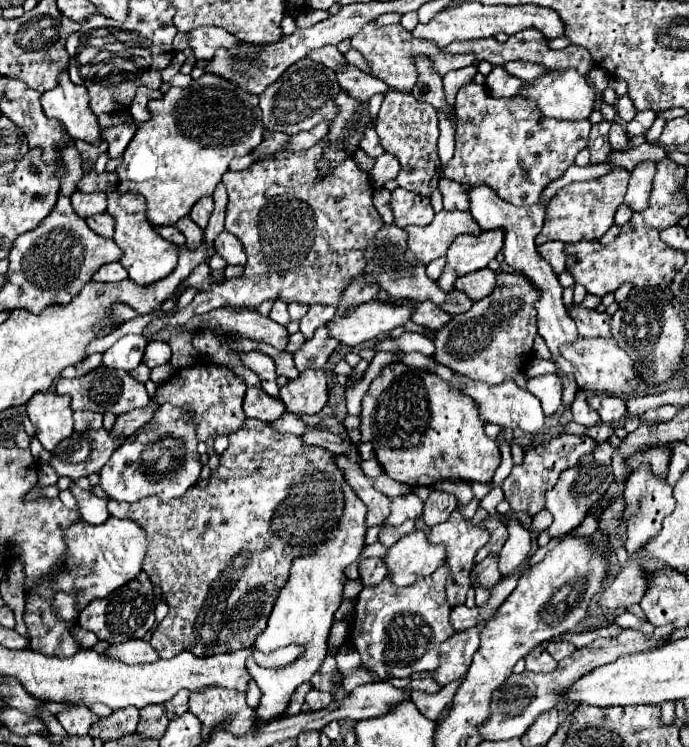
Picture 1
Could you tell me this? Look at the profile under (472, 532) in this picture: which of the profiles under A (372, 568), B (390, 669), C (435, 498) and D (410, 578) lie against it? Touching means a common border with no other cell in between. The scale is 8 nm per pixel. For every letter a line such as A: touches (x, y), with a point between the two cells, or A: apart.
A: apart
B: touches (445, 585)
C: touches (445, 519)
D: touches (438, 543)

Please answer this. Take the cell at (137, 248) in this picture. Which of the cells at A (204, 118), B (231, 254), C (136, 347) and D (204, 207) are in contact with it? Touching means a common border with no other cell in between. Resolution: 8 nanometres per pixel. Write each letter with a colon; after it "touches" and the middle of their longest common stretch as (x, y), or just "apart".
A: touches (138, 195)
B: apart
C: apart
D: apart

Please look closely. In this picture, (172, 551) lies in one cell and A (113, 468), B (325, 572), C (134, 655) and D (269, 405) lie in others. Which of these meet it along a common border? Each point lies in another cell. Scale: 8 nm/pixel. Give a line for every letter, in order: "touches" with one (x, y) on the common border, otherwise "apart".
A: touches (150, 496)
B: touches (302, 556)
C: touches (154, 648)
D: touches (259, 419)

